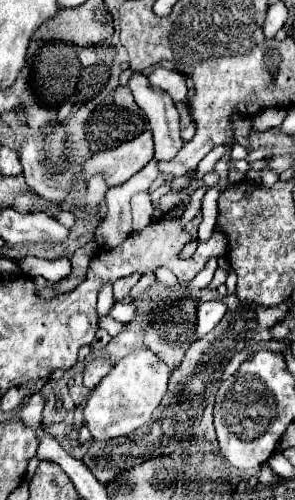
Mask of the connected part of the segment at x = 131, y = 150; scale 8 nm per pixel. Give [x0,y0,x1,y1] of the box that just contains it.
[83,130,153,186]

